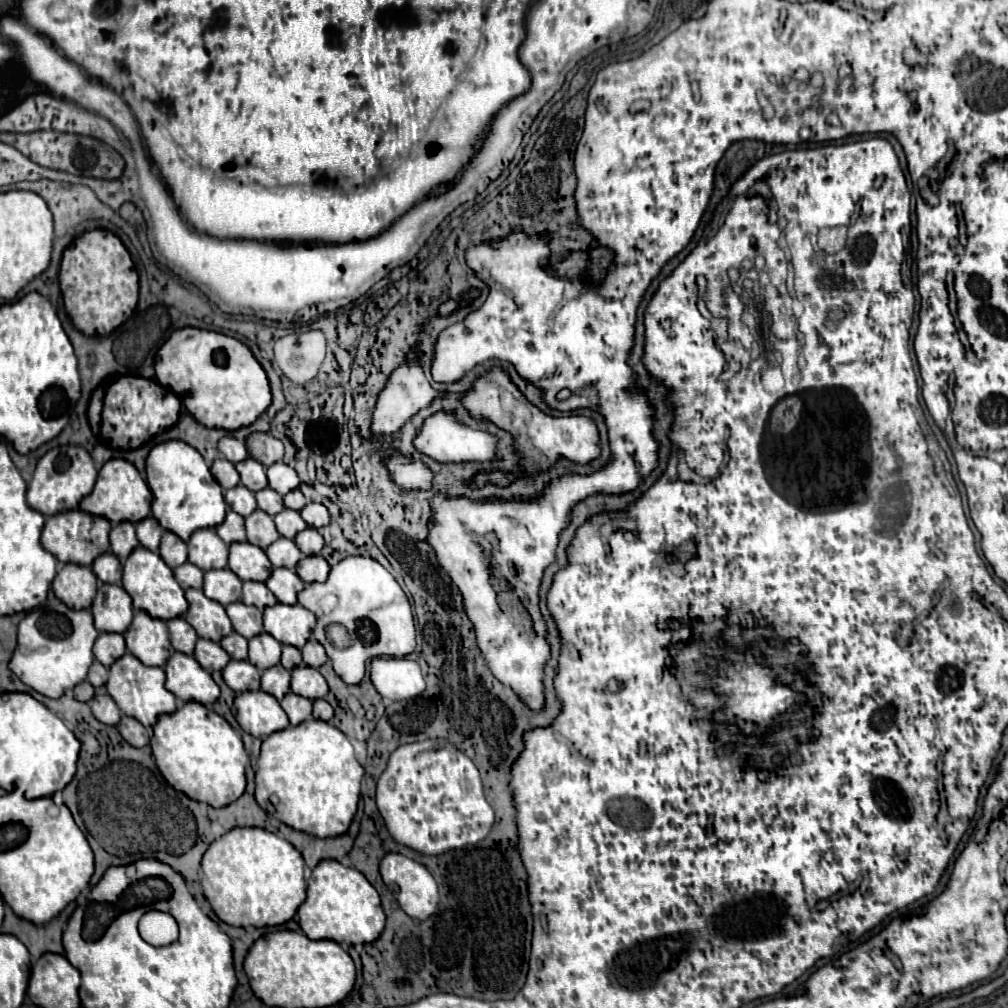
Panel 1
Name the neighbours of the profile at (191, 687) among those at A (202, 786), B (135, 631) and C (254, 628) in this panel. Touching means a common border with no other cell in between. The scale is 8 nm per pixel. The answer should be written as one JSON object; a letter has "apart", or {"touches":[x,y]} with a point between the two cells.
{"A":{"touches":[197,702]},"B":{"touches":[167,659]},"C":"apart"}

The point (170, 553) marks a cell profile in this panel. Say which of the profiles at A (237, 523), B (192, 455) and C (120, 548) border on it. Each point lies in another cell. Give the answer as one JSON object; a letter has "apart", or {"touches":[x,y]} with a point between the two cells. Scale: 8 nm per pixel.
{"A":"apart","B":{"touches":[176,534]},"C":"apart"}

